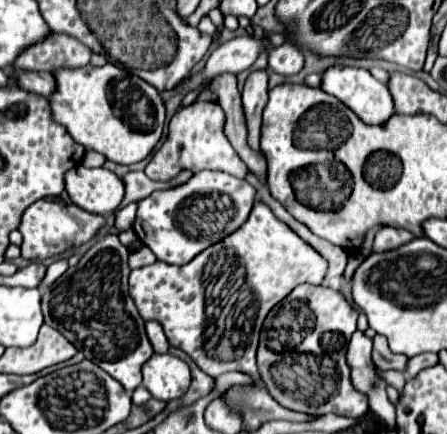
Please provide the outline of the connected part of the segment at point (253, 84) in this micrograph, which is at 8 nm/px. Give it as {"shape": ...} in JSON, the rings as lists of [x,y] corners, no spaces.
{"shape":[[[257,70],[253,72],[243,88],[243,114],[247,118],[247,144],[251,150],[259,152],[259,128],[261,128],[261,114],[267,104],[267,72]]]}

